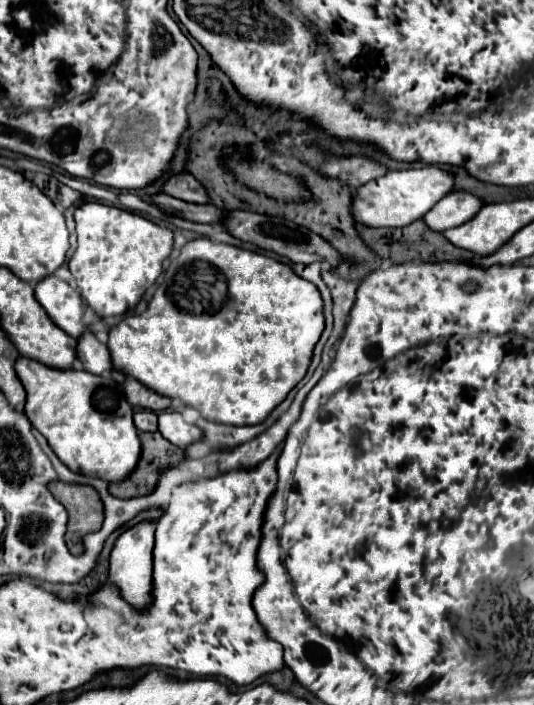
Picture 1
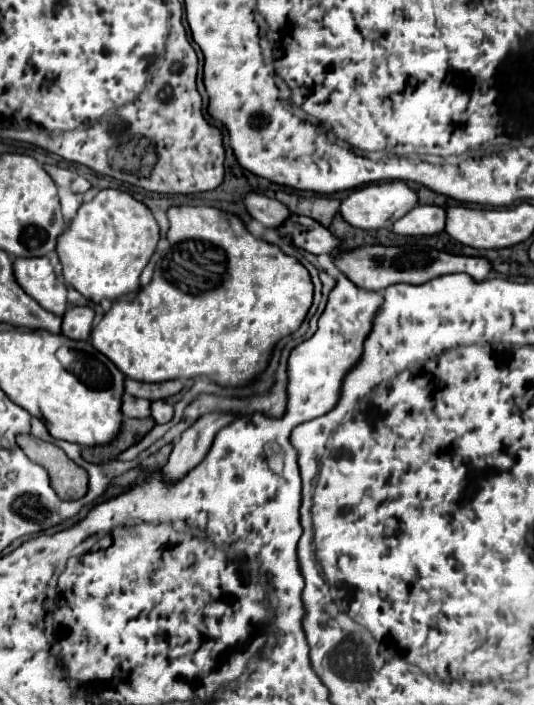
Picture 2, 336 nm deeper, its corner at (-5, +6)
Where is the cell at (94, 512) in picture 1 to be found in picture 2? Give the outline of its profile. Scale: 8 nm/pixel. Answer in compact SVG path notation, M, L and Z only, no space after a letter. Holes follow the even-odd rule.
M18 434L16 440L18 440L18 446L32 462L48 470L50 482L54 484L54 490L62 500L74 500L86 494L88 490L86 470L74 464L64 454L62 448L58 448L56 444L44 442L32 434Z

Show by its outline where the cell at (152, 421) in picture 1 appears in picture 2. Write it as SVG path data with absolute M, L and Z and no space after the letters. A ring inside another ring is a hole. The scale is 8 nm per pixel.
M130 394L122 396L122 414L126 418L148 418L150 416L150 402L144 398L134 398Z

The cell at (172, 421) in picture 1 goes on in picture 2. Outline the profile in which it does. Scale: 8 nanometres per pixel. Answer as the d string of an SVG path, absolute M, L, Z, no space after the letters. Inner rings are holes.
M154 400L150 402L150 416L156 420L156 424L164 424L172 418L174 410L170 404L166 404L164 400Z

